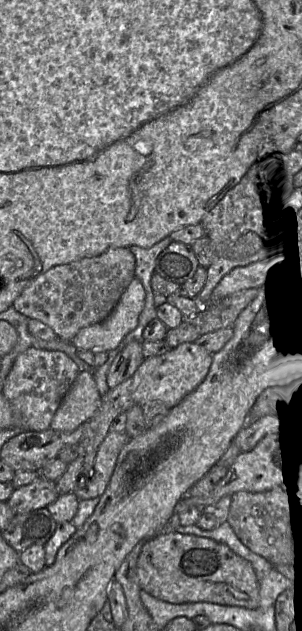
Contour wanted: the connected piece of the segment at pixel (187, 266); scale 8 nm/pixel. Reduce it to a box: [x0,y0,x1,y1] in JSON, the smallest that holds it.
[155,241,199,285]

